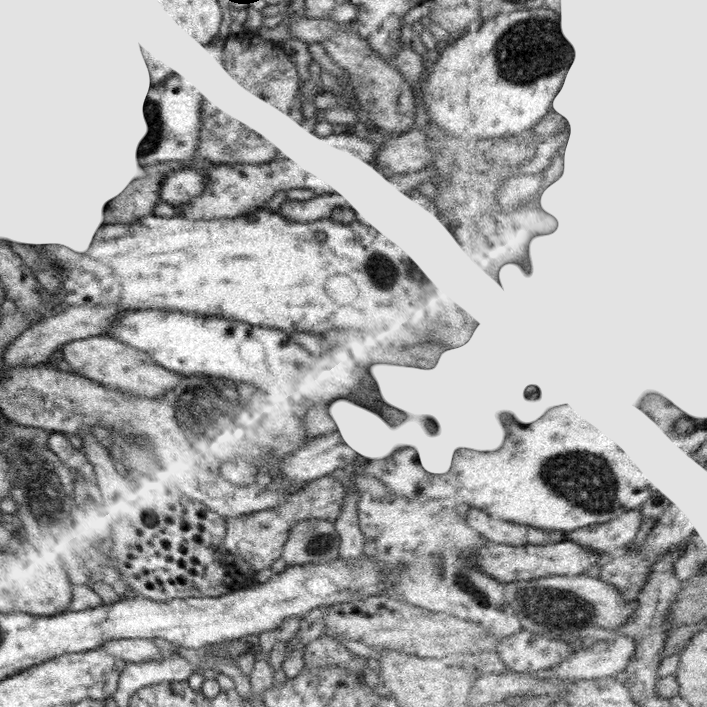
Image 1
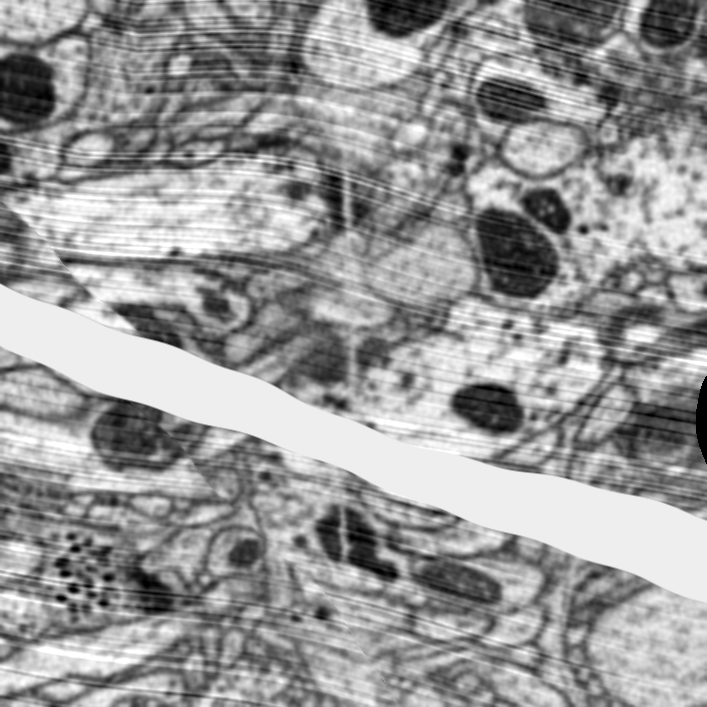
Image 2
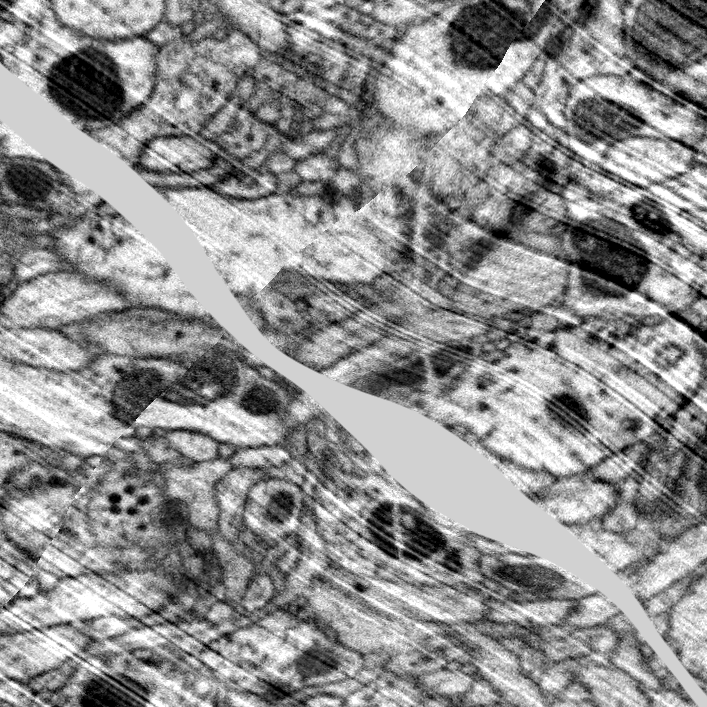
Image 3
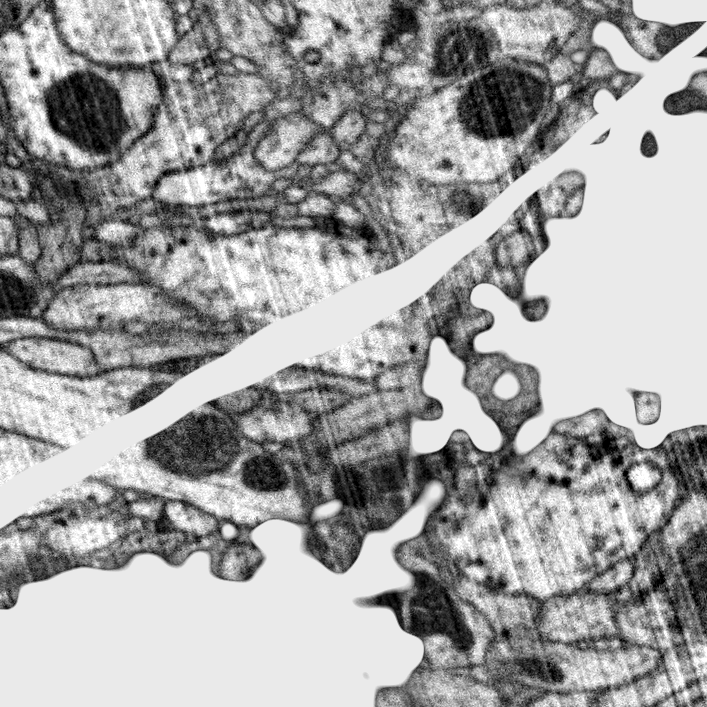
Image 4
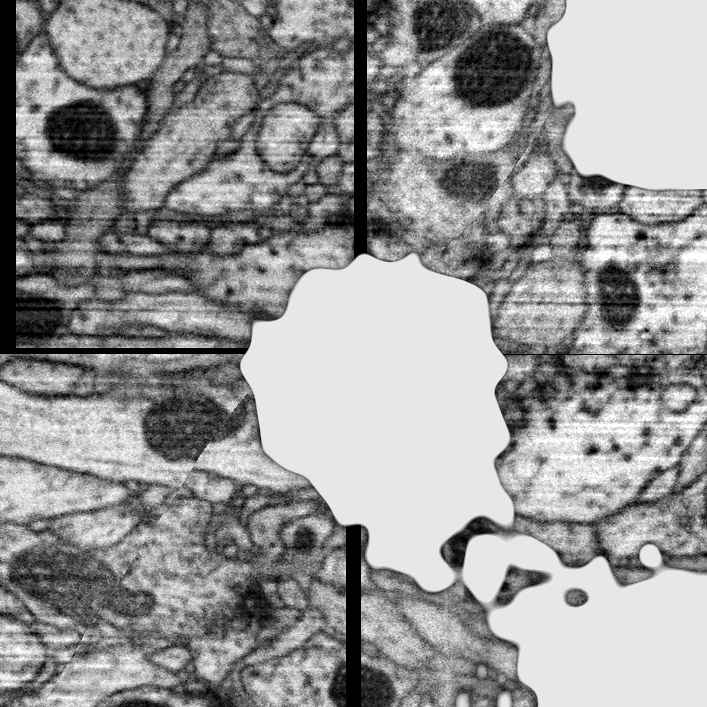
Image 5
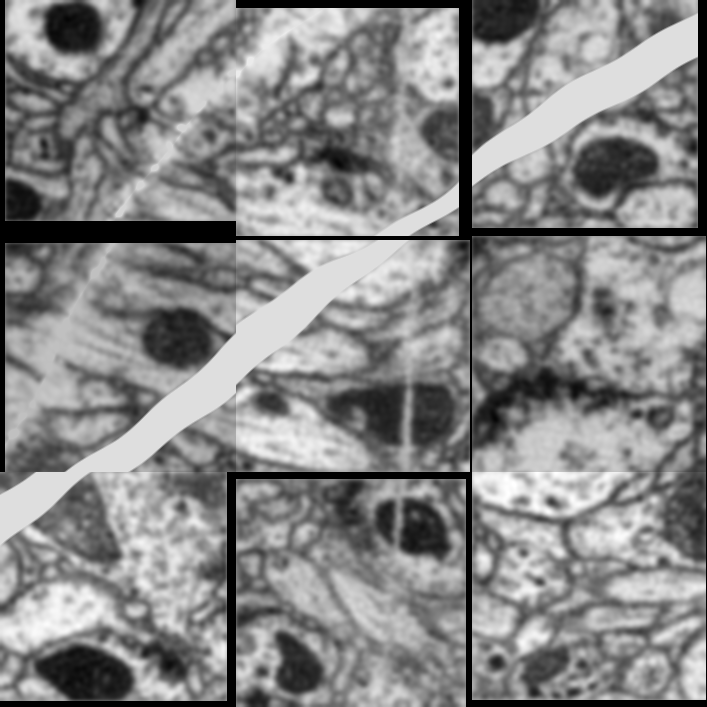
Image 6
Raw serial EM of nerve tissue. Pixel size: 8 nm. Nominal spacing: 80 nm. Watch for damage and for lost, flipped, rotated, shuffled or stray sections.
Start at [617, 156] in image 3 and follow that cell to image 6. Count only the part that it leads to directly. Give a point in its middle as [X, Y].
[661, 213]

